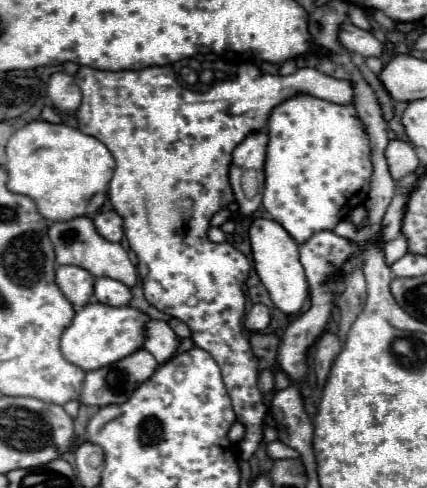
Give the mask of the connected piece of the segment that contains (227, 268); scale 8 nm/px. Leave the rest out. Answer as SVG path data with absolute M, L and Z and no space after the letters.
M254 63L240 65L233 78L215 82L207 91L192 91L178 83L170 65L148 67L140 71L98 71L80 67L74 75L82 89L82 105L76 113L78 127L100 139L112 153L116 167L108 187L108 199L116 213L124 219L124 231L130 249L138 255L138 273L144 283L144 297L156 309L184 321L192 331L192 341L208 351L222 369L224 385L232 399L238 421L246 425L246 435L240 441L240 457L250 459L264 439L268 407L256 385L258 359L254 357L248 337L242 329L246 297L242 285L250 273L248 259L228 243L212 243L208 239L210 219L224 205L232 203L228 169L232 151L254 131L264 131L272 107L280 105L296 93L310 93L332 103L350 103L352 85L332 79L318 69L302 67L292 75L262 73Z

